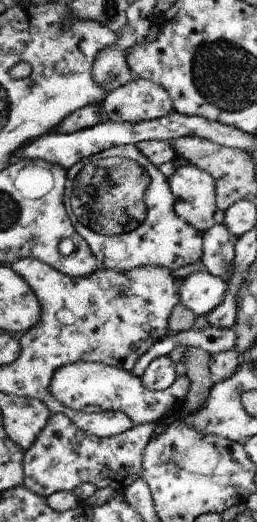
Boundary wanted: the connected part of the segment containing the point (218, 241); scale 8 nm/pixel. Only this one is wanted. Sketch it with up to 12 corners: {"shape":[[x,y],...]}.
{"shape":[[223,224],[205,233],[201,264],[226,277],[238,237]]}

